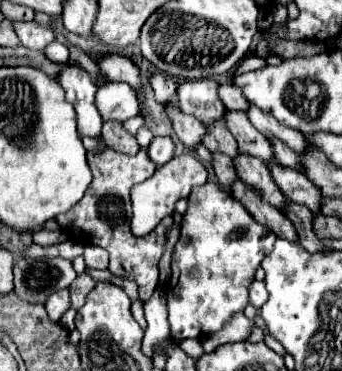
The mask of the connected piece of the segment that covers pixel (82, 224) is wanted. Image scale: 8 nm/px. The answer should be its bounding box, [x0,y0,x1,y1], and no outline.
[55,147,173,329]

